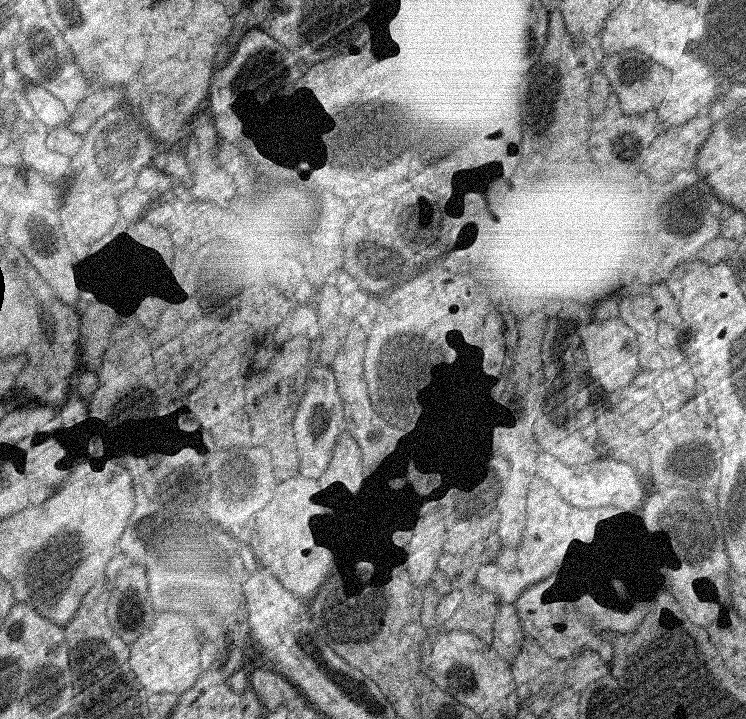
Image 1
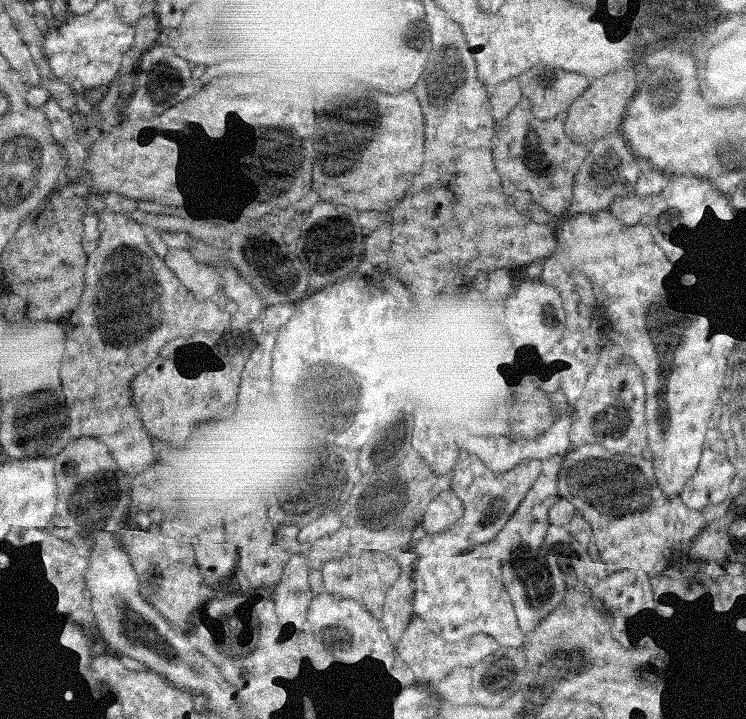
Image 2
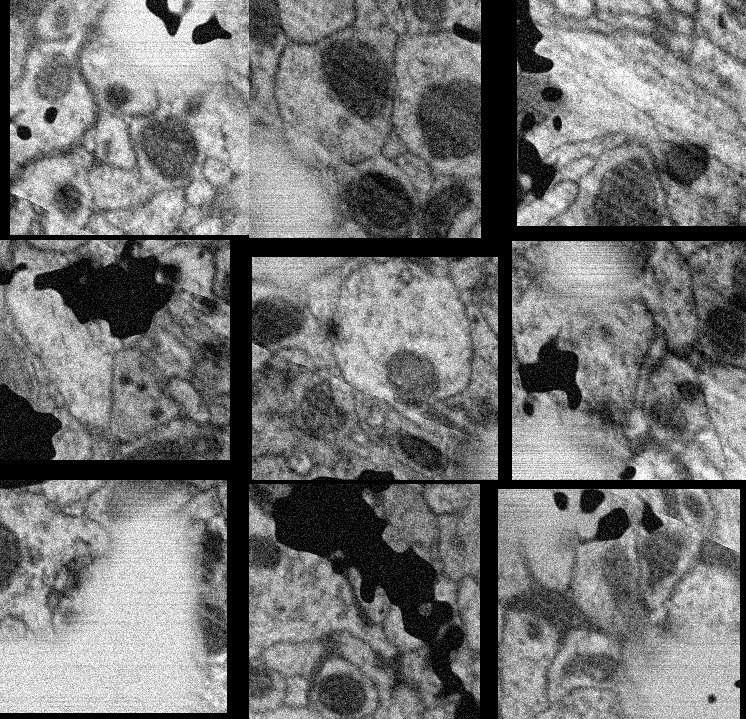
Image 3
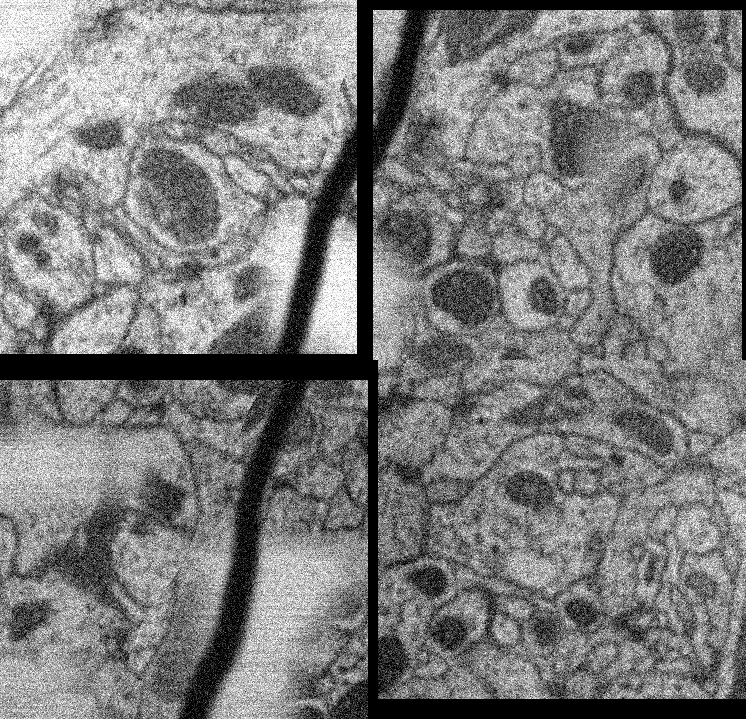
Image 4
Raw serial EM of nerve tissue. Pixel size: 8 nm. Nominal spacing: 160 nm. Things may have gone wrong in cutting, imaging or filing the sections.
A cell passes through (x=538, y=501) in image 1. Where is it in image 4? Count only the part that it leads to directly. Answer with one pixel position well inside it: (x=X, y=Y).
(x=597, y=405)

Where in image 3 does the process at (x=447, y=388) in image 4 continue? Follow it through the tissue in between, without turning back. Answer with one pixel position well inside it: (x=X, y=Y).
(x=405, y=508)

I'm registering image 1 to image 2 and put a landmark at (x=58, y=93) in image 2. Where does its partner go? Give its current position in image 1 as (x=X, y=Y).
(x=163, y=70)

